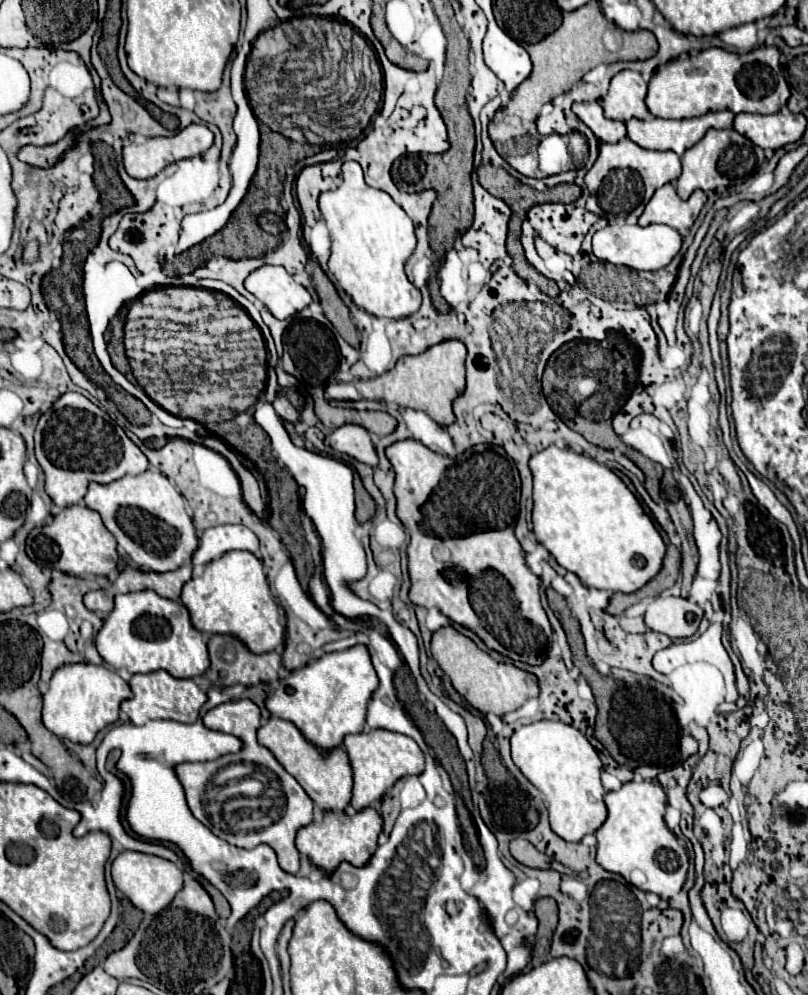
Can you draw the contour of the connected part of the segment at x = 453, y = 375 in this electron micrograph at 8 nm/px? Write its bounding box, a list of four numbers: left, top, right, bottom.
[356,339,466,427]

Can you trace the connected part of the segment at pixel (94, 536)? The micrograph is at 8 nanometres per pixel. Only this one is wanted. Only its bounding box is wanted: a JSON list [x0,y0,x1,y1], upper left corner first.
[28,503,118,575]

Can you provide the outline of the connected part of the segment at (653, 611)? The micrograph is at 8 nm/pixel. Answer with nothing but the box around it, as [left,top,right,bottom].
[644,597,702,639]

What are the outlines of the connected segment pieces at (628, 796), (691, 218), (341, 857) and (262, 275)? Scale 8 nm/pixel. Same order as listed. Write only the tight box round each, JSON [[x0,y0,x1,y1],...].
[[596,781,688,899],[638,183,706,233],[296,807,382,871],[246,265,310,319]]

